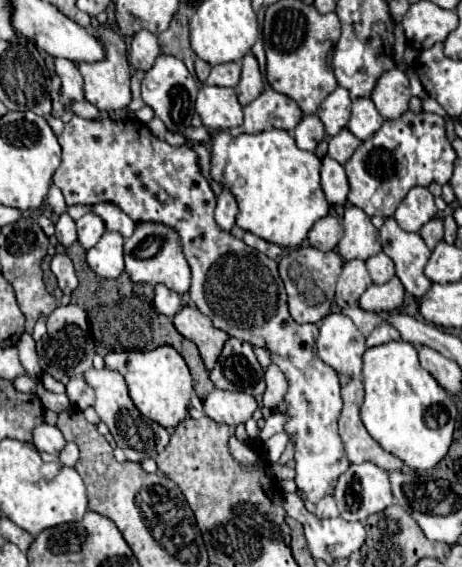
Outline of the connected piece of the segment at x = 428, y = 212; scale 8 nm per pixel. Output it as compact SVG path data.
M413 187L397 207L393 219L405 231L419 231L427 221L437 215L433 195L427 187Z

